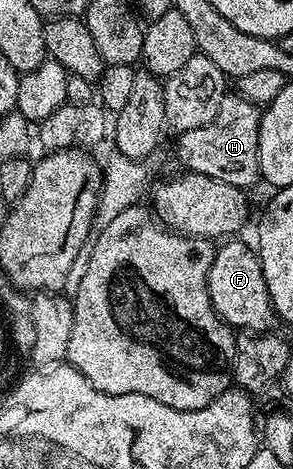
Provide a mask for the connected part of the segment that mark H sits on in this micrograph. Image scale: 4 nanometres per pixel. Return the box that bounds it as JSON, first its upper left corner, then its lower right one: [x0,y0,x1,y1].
[176,92,261,188]

